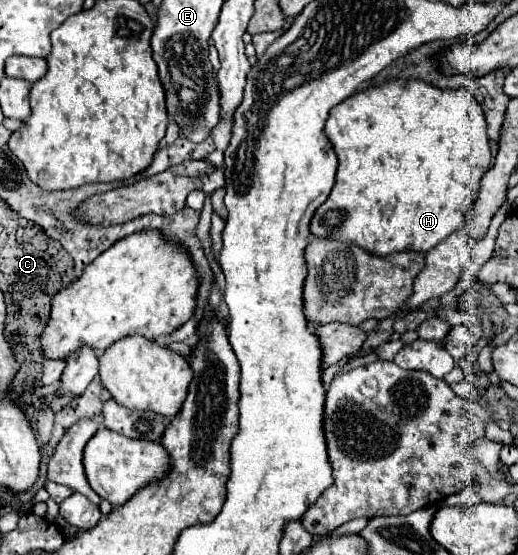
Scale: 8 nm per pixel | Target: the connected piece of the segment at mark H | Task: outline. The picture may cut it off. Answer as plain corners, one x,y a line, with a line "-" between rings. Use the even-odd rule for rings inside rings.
392,79
392,81
386,81
382,85
364,89
360,93
354,93
354,95
346,97
342,103
338,103
330,111
330,117
326,121
326,133
328,133
328,139
332,141
334,149
336,149
340,165
338,165
336,183
332,187
332,193
326,199
326,203
316,209
316,213
312,217
312,223
310,223
310,231
316,237
332,237
332,239
338,239
338,241
352,241
352,243
360,245
362,249
366,249
368,253
376,253
376,255
388,255
388,253
394,253
394,251
408,251
408,249
426,253
436,243
446,239
452,231
460,229
464,225
466,209
478,197
480,179
488,171
490,159
492,159
490,143
488,143
488,135
486,135
486,119
484,119
484,113
482,113
478,101
472,97
472,93
464,87
438,89
438,87
434,87
426,81
420,81
420,79

